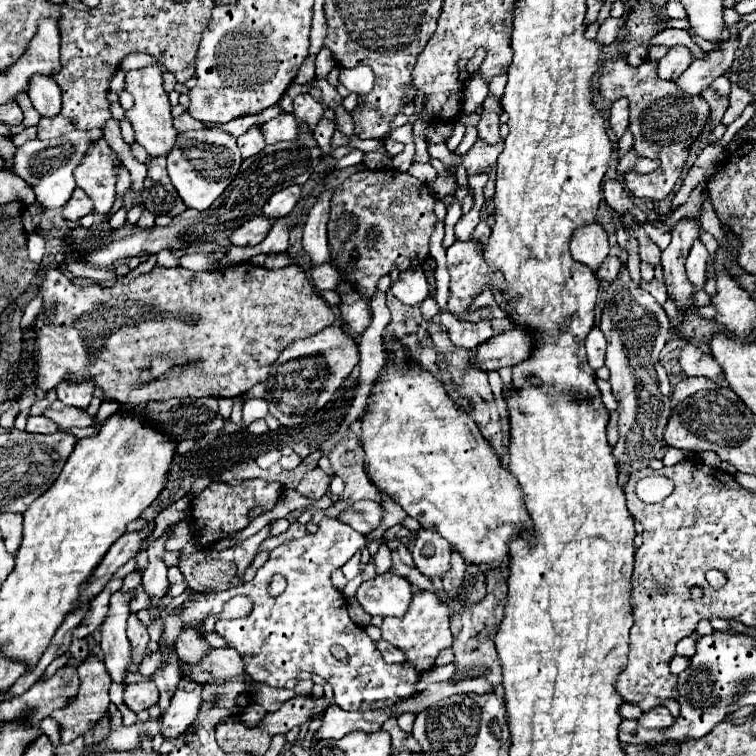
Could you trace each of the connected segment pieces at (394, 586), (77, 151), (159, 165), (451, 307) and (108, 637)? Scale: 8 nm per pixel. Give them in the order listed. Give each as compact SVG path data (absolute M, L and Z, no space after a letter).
M387 572L363 582L355 598L371 616L401 618L407 614L409 604L413 600L413 586L409 578Z
M93 128L93 130L73 130L65 136L51 138L51 140L37 140L37 138L29 140L19 148L19 152L15 156L13 172L17 176L21 176L35 190L37 200L45 208L59 208L69 200L69 196L75 188L73 170L77 168L77 164L81 164L89 146L101 138L103 138L103 132Z
M153 158L147 164L147 176L145 176L145 188L141 192L141 206L155 216L159 214L181 214L187 206L177 196L177 190L173 188L167 170L165 170L165 158Z
M455 240L449 248L447 248L447 270L451 276L449 282L449 300L447 300L447 310L451 314L465 314L469 312L475 296L479 296L483 290L491 290L497 298L505 298L505 276L501 274L501 270L495 270L483 256L483 250L477 248L475 242L459 242Z
M115 592L111 596L109 614L103 622L101 650L103 650L103 656L105 656L103 660L111 674L111 680L121 684L123 688L127 686L125 676L127 676L127 668L133 660L133 656L131 656L133 646L125 634L127 616L129 616L129 594Z

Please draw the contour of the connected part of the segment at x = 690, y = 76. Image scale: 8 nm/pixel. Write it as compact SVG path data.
M737 38L721 40L721 48L709 52L703 60L693 60L693 64L673 82L687 96L697 96L705 90L717 76L721 76L733 62L737 50Z

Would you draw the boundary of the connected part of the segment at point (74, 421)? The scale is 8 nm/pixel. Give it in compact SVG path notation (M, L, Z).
M55 400L55 404L51 404L45 410L45 416L51 418L53 422L59 424L59 428L67 430L67 428L87 428L87 426L99 426L95 422L95 416L89 416L85 410L77 410L77 408L69 408L63 406L59 400Z

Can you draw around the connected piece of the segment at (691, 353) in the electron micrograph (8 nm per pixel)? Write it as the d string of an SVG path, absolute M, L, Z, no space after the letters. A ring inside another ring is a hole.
M687 342L685 348L681 350L681 356L679 356L679 364L681 364L681 370L687 374L687 376L707 376L715 382L721 382L723 380L723 374L721 374L721 368L719 364L715 362L715 358L711 354L703 354L695 344Z

